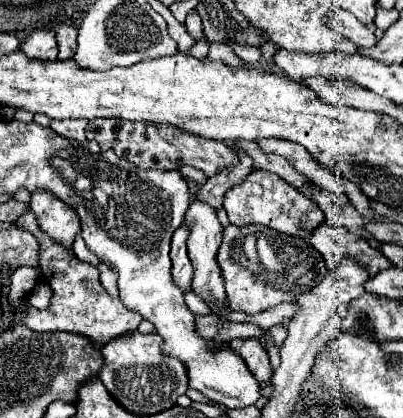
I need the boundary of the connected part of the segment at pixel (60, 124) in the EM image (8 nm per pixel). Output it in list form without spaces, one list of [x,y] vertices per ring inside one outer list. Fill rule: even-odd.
[[[55,119],[51,121],[51,129],[55,133],[59,133],[61,137],[65,139],[73,139],[73,141],[85,141],[85,127],[87,127],[87,121],[83,119]]]

